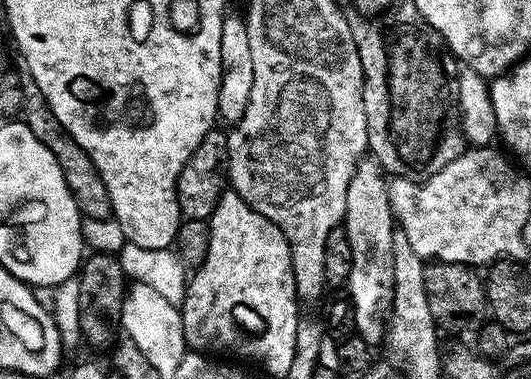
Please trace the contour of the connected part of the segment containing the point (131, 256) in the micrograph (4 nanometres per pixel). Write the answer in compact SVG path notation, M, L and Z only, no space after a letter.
M84 217L81 222L81 236L84 245L94 253L117 254L126 279L152 286L161 297L174 306L180 307L185 298L187 268L172 249L141 248L138 245L126 242L122 226L114 218Z

